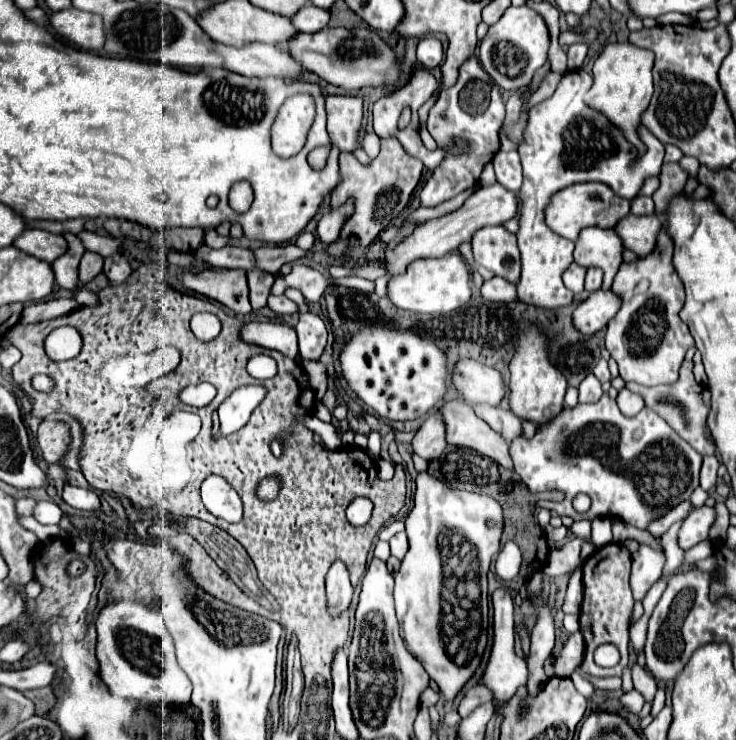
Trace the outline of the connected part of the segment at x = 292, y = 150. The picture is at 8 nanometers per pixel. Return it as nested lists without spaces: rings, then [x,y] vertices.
[[[296,94],[284,102],[272,126],[272,150],[282,158],[294,156],[306,142],[306,134],[314,122],[314,100]]]

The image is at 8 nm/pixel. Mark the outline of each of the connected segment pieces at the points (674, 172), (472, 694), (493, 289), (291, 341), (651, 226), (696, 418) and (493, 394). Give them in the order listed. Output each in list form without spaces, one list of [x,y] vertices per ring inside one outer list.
[[[664,162],[662,164],[662,172],[660,172],[660,188],[654,192],[654,204],[656,204],[656,212],[660,214],[666,204],[670,202],[670,198],[678,192],[684,190],[684,184],[688,180],[688,172],[678,164],[678,162]]]
[[[474,686],[474,688],[470,688],[470,690],[464,694],[464,698],[462,698],[462,702],[460,702],[460,708],[458,708],[458,714],[460,714],[462,718],[466,718],[476,706],[480,706],[480,704],[484,704],[484,702],[492,702],[492,700],[494,700],[492,690],[488,690],[486,686]]]
[[[494,276],[492,280],[484,282],[482,296],[490,302],[516,302],[518,300],[516,284],[508,282],[506,278],[500,278],[500,276]]]
[[[245,323],[240,331],[240,337],[245,342],[254,342],[258,346],[278,350],[292,360],[299,358],[296,330],[285,323]]]
[[[626,216],[622,224],[616,226],[624,248],[636,252],[638,256],[648,256],[654,252],[662,222],[658,216]]]
[[[684,360],[682,368],[680,368],[680,378],[674,384],[648,388],[648,386],[638,386],[634,382],[628,382],[626,388],[640,394],[644,398],[646,406],[650,410],[654,410],[658,416],[662,416],[680,434],[680,438],[684,438],[696,452],[700,452],[702,456],[714,456],[716,454],[716,450],[718,450],[716,442],[712,436],[706,434],[706,430],[708,430],[706,420],[708,420],[708,412],[710,412],[710,390],[706,386],[700,386],[694,380],[690,360]]]
[[[460,360],[456,364],[452,384],[468,402],[498,406],[506,396],[502,374],[496,368],[484,366],[476,360]]]

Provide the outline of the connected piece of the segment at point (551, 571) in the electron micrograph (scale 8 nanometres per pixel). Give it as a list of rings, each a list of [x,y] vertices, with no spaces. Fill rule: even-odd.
[[[578,538],[566,542],[562,548],[552,550],[548,556],[548,564],[544,568],[544,572],[548,576],[558,576],[558,574],[574,574],[574,570],[578,570],[582,566],[580,560],[580,546],[582,542]]]

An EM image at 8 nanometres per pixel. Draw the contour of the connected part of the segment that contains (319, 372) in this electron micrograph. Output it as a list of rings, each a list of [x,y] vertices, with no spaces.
[[[302,360],[300,366],[306,370],[310,388],[314,390],[316,398],[322,398],[324,392],[326,392],[326,368],[324,368],[324,364],[322,362],[306,362],[306,360]]]

